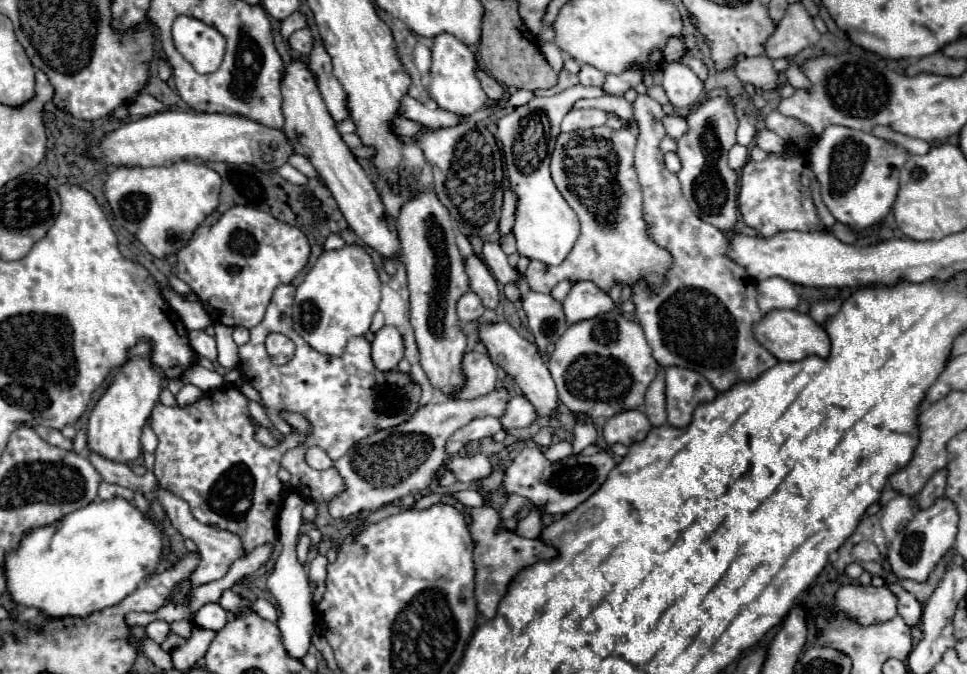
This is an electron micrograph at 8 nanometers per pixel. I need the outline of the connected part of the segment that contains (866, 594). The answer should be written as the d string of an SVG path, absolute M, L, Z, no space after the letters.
M847 584L839 588L841 596L835 598L833 608L841 610L853 618L857 618L861 624L873 624L873 622L887 622L897 616L897 596L887 588L875 588L875 586L861 586L861 584Z

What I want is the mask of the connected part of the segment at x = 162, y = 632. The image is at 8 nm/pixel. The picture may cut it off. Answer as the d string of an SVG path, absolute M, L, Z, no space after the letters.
M155 620L155 622L151 622L149 626L147 626L147 634L149 634L149 638L151 640L155 640L157 644L161 644L163 640L165 640L165 636L169 634L169 624L167 622L163 622L163 620Z

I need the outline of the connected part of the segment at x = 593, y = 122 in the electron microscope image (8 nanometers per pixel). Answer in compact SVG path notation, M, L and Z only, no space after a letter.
M569 110L561 122L561 132L575 132L583 128L603 126L607 120L607 112L603 110Z

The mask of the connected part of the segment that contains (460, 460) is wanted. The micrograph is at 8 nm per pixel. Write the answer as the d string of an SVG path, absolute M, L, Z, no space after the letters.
M477 454L477 456L471 456L471 458L453 456L453 458L443 462L443 468L449 470L455 476L457 482L465 482L465 484L479 480L479 478L485 478L493 472L491 462L483 454Z

